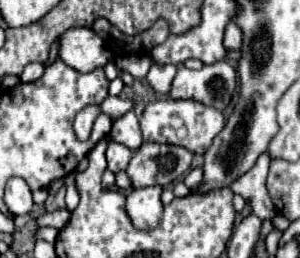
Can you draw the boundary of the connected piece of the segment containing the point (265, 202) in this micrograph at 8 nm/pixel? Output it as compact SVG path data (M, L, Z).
M264 153L264 155L260 155L256 165L246 175L242 175L238 181L232 183L232 191L242 195L246 199L246 203L252 207L252 213L256 213L262 221L264 219L272 221L276 215L274 203L270 201L270 195L266 191L268 167L270 167L270 159Z

